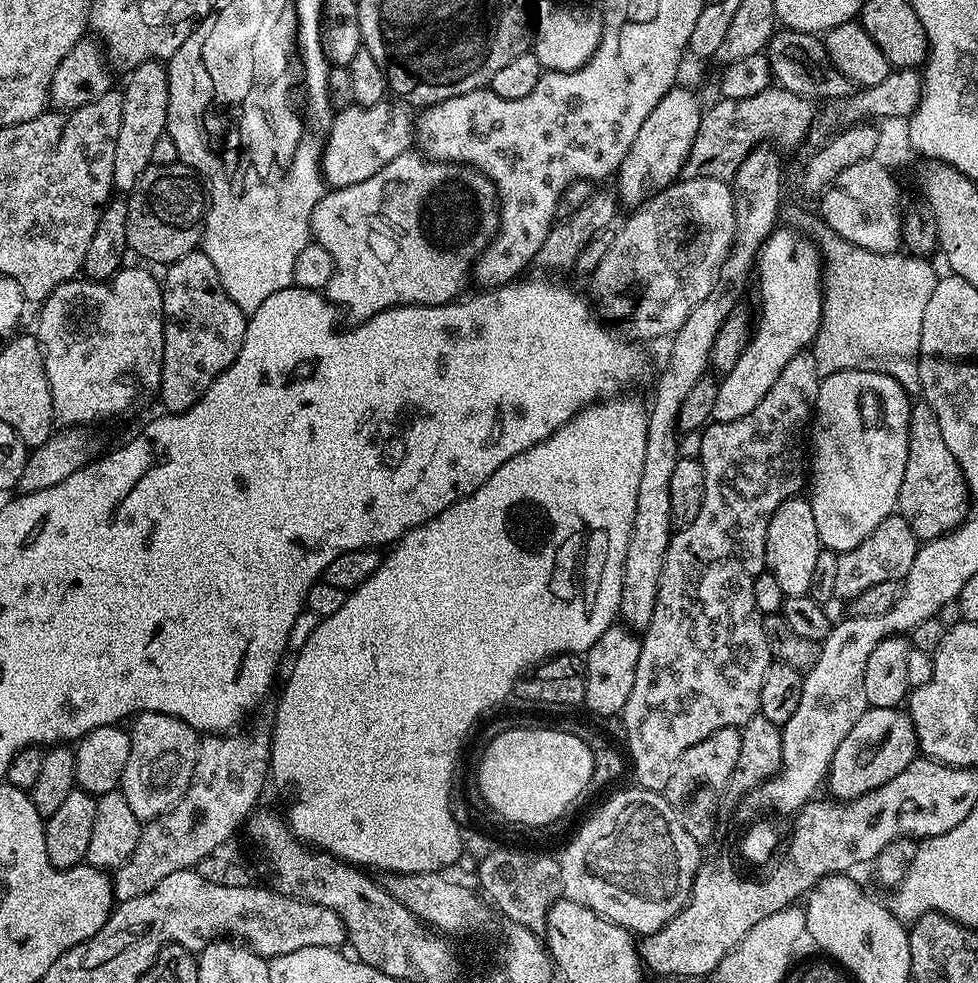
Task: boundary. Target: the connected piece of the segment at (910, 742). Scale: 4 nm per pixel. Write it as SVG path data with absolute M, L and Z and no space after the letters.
M903 707L868 708L854 722L850 734L842 738L838 750L834 750L834 758L828 767L826 788L833 792L840 802L856 800L862 794L890 782L890 778L902 774L910 762L917 759L916 731L914 722L908 717Z

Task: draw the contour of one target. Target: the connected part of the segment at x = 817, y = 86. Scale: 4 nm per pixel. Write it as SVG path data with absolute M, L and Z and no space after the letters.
M779 29L769 40L766 55L775 83L790 90L791 93L811 100L819 100L818 98L841 100L855 91L856 86L852 81L826 63L824 43L815 33Z

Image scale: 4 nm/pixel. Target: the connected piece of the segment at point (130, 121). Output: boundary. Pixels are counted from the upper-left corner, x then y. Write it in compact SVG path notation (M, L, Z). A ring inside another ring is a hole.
M147 60L127 73L128 81L122 85L122 123L118 125L118 142L114 142L114 178L112 187L117 193L130 194L134 186L148 167L152 165L151 155L158 138L166 135L166 106L170 102L170 86L168 85L168 68L159 60Z

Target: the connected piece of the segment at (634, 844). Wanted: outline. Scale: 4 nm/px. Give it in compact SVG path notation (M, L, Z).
M631 786L625 792L613 791L608 801L581 826L576 832L576 837L568 844L564 856L559 857L560 869L562 870L562 886L564 887L564 896L567 899L578 902L582 906L586 906L590 910L594 910L602 918L606 918L610 922L614 922L618 926L622 926L627 932L635 934L637 937L653 936L658 930L662 930L662 926L666 922L670 922L670 918L677 916L684 905L688 903L688 895L692 893L692 883L696 877L696 872L700 869L702 863L701 845L697 844L694 838L690 838L690 834L686 834L686 826L682 826L680 816L672 807L671 802L658 792L648 792L645 788L639 786Z

